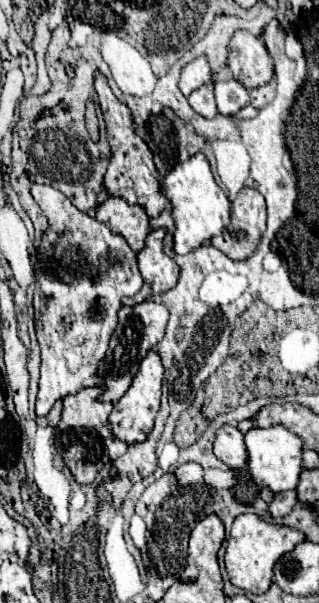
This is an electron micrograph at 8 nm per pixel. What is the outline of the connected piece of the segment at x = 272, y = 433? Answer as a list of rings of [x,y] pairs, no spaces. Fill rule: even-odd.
[[[270,426],[270,428],[252,428],[244,434],[246,452],[248,452],[248,468],[250,476],[258,486],[272,490],[274,494],[284,490],[294,490],[298,484],[298,476],[302,472],[302,440],[286,430],[284,426]]]

